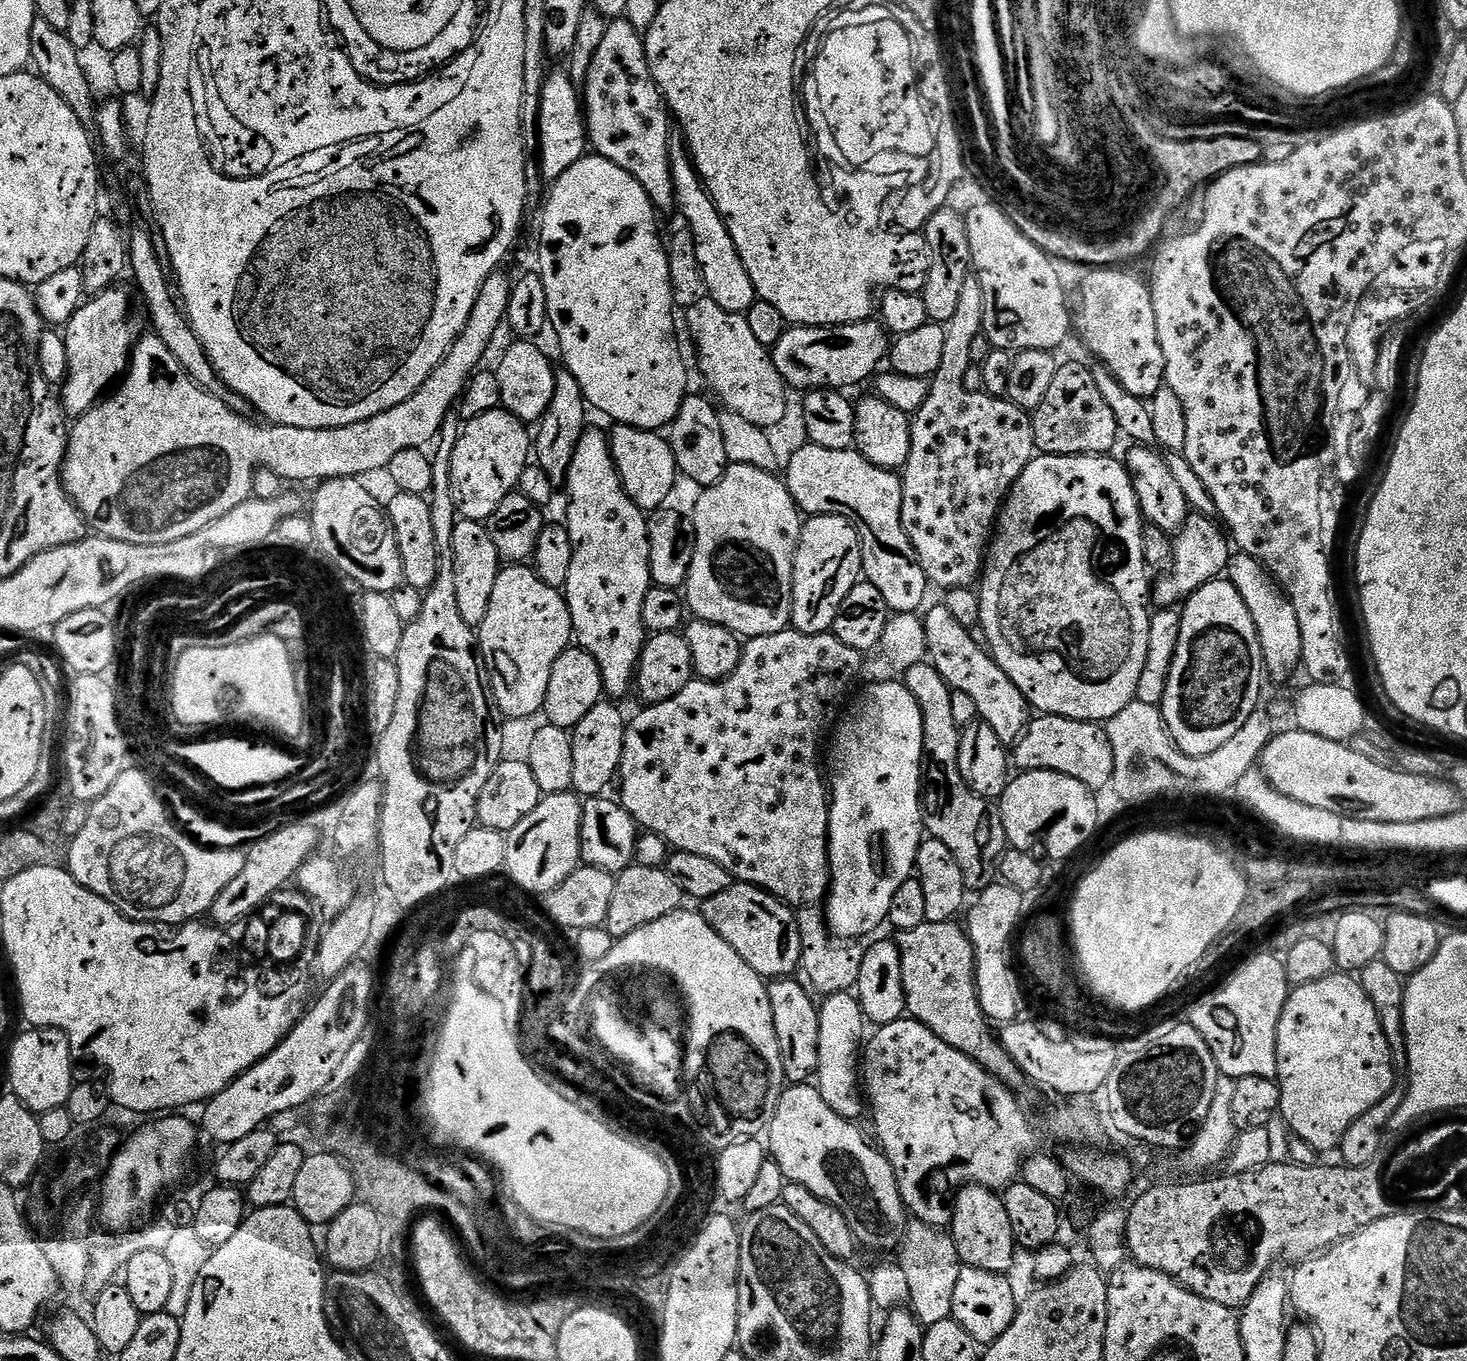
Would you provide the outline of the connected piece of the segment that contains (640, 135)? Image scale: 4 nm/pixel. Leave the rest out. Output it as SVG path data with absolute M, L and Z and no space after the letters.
M625 18L613 19L609 24L612 25L601 34L592 52L584 84L582 80L584 119L591 151L622 166L626 174L634 177L642 190L646 190L657 213L675 213L674 137L668 105L650 74L642 32Z

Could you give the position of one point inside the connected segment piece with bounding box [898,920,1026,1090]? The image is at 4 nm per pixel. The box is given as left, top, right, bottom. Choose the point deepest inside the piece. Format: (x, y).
(938, 966)

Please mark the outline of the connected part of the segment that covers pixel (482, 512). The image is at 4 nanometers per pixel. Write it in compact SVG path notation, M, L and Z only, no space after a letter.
M503 407L467 421L460 429L450 462L450 482L457 513L466 520L487 522L494 510L498 510L498 502L517 491L522 470L526 470L533 452L534 436L529 425Z

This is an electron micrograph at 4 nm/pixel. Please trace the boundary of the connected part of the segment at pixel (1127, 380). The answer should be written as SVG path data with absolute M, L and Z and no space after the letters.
M1096 266L1088 270L1078 289L1080 301L1074 304L1074 332L1093 352L1095 359L1108 367L1117 382L1133 396L1145 402L1151 401L1160 388L1165 387L1166 358L1162 358L1162 346L1158 342L1158 326L1154 322L1152 289L1120 266Z

